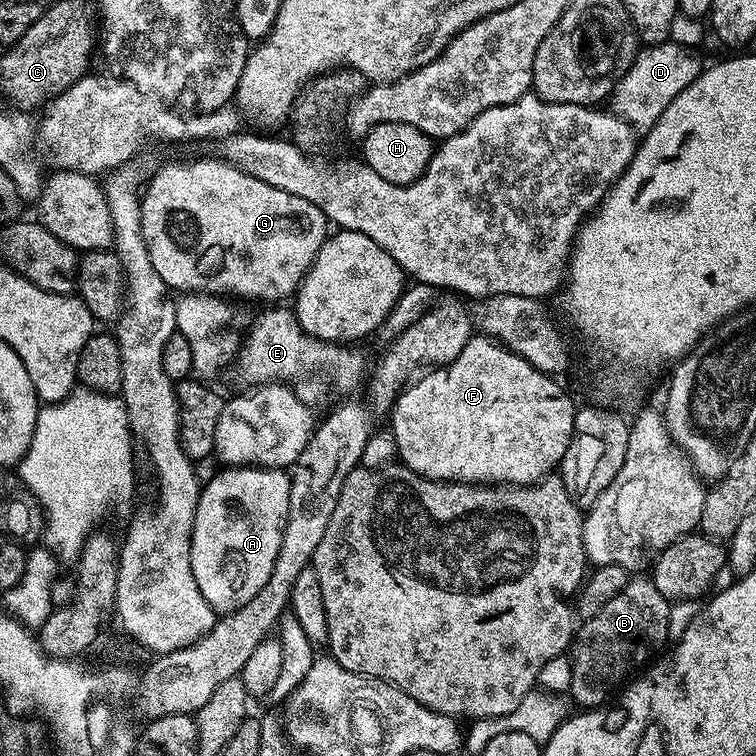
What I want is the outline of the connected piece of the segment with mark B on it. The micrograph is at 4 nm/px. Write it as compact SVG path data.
M640 578L629 579L628 585L614 594L614 598L610 598L610 602L606 602L598 614L583 621L575 629L570 645L570 696L573 701L576 699L580 703L581 709L601 707L609 699L607 696L611 688L619 689L633 673L643 669L669 643L667 622L670 601L658 594L658 586L654 586L650 578L636 579Z

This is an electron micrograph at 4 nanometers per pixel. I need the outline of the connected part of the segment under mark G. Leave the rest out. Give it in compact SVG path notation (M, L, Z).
M222 158L215 159L196 160L193 164L168 164L165 168L158 169L153 176L151 173L150 179L143 189L140 202L140 229L142 238L146 242L146 250L150 254L150 262L154 265L154 270L158 270L158 278L162 278L162 282L166 282L168 289L180 294L208 293L223 298L245 296L248 300L268 300L264 302L287 301L284 299L288 295L289 299L299 289L318 250L330 235L328 217L318 206L314 206L314 202L308 202L306 198L298 198L298 194L286 194L286 190L278 190L278 186L266 186L266 182L258 182L258 178L250 178L250 174L238 170L233 164L228 164Z

